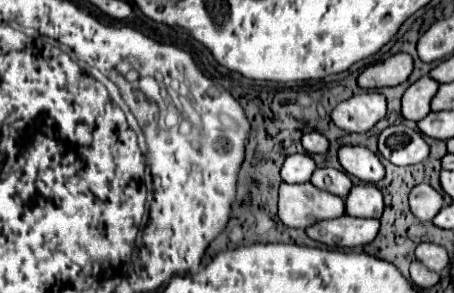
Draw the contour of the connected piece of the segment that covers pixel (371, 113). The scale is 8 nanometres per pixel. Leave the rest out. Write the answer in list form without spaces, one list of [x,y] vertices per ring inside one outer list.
[[[370,90],[340,102],[332,110],[332,122],[346,132],[368,132],[386,116],[386,96]]]

